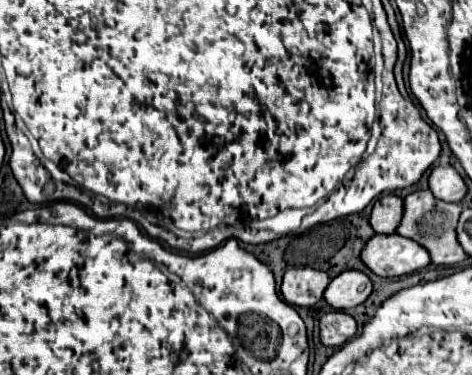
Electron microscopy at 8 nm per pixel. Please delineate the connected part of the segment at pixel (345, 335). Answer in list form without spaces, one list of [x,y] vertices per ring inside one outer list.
[[[326,313],[320,317],[320,341],[326,347],[342,347],[356,335],[356,321],[346,313]]]

